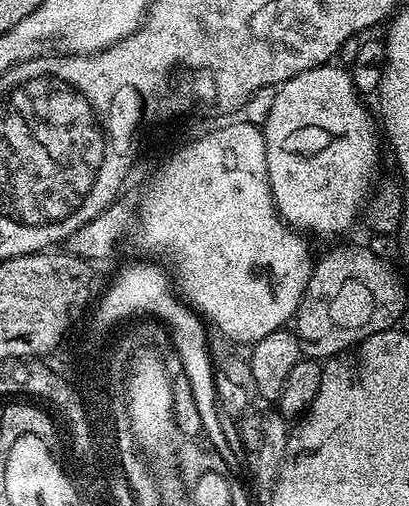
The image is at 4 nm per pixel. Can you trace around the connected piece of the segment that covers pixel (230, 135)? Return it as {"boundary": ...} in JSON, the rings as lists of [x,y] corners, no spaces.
{"boundary":[[[245,121],[230,123],[227,127],[218,127],[215,131],[210,131],[207,135],[202,135],[199,139],[194,139],[191,143],[186,143],[154,176],[150,179],[150,184],[138,195],[135,203],[122,203],[115,201],[110,206],[103,209],[100,214],[88,225],[84,225],[67,237],[64,244],[64,251],[67,255],[75,255],[81,259],[97,261],[97,259],[106,259],[122,242],[127,239],[134,246],[133,253],[138,257],[149,257],[151,260],[161,261],[172,272],[173,280],[181,298],[198,313],[205,317],[209,322],[214,322],[213,330],[218,332],[229,340],[231,344],[246,343],[253,345],[258,343],[268,333],[276,333],[287,326],[286,323],[295,318],[298,313],[298,306],[304,297],[304,289],[308,289],[310,272],[312,270],[312,258],[310,259],[310,247],[305,243],[299,232],[295,231],[290,224],[286,223],[279,215],[277,207],[274,206],[274,198],[270,192],[270,182],[266,172],[266,136],[259,128]]]}

